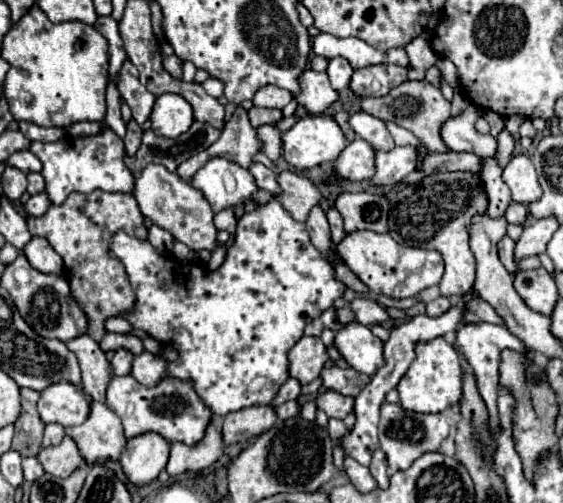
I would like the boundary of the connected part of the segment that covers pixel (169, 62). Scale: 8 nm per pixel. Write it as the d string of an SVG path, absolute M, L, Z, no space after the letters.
M174 54L164 56L164 68L170 72L172 78L176 78L176 80L182 78L182 60L178 60L178 56L174 56Z

